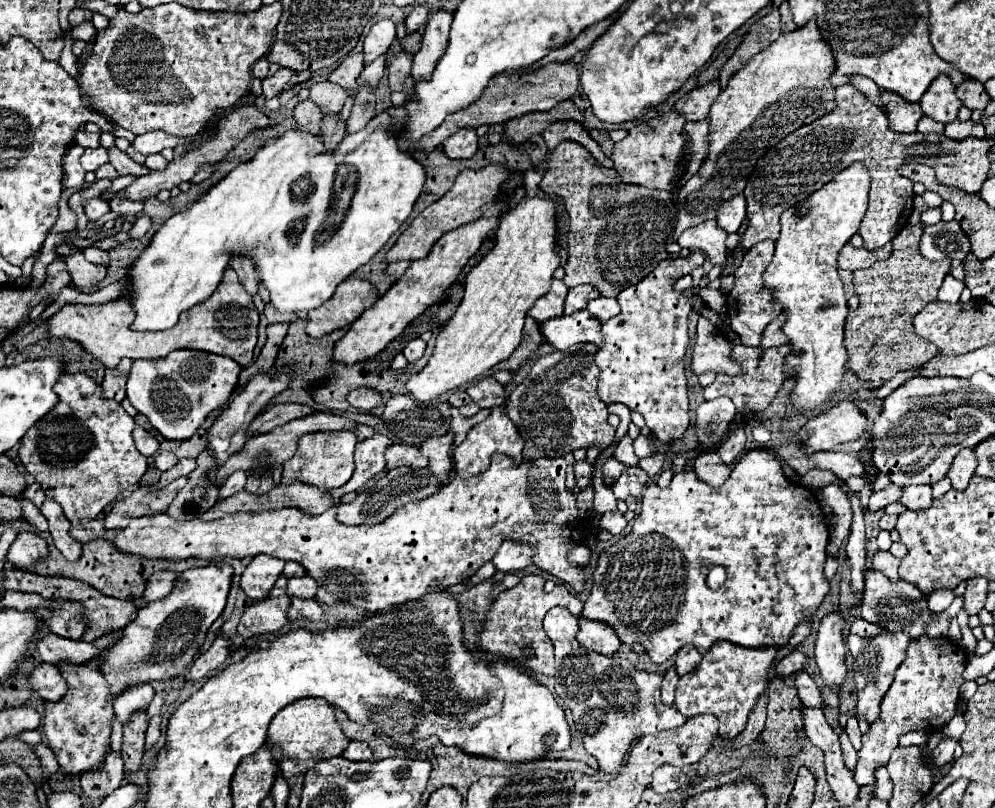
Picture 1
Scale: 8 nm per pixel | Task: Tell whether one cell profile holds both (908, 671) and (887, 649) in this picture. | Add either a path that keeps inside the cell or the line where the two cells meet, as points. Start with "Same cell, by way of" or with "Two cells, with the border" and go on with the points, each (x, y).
Two cells, with the border (870, 724), (879, 717), (883, 697), (885, 697), (885, 693), (893, 684), (896, 670), (905, 660), (907, 647), (912, 639)

